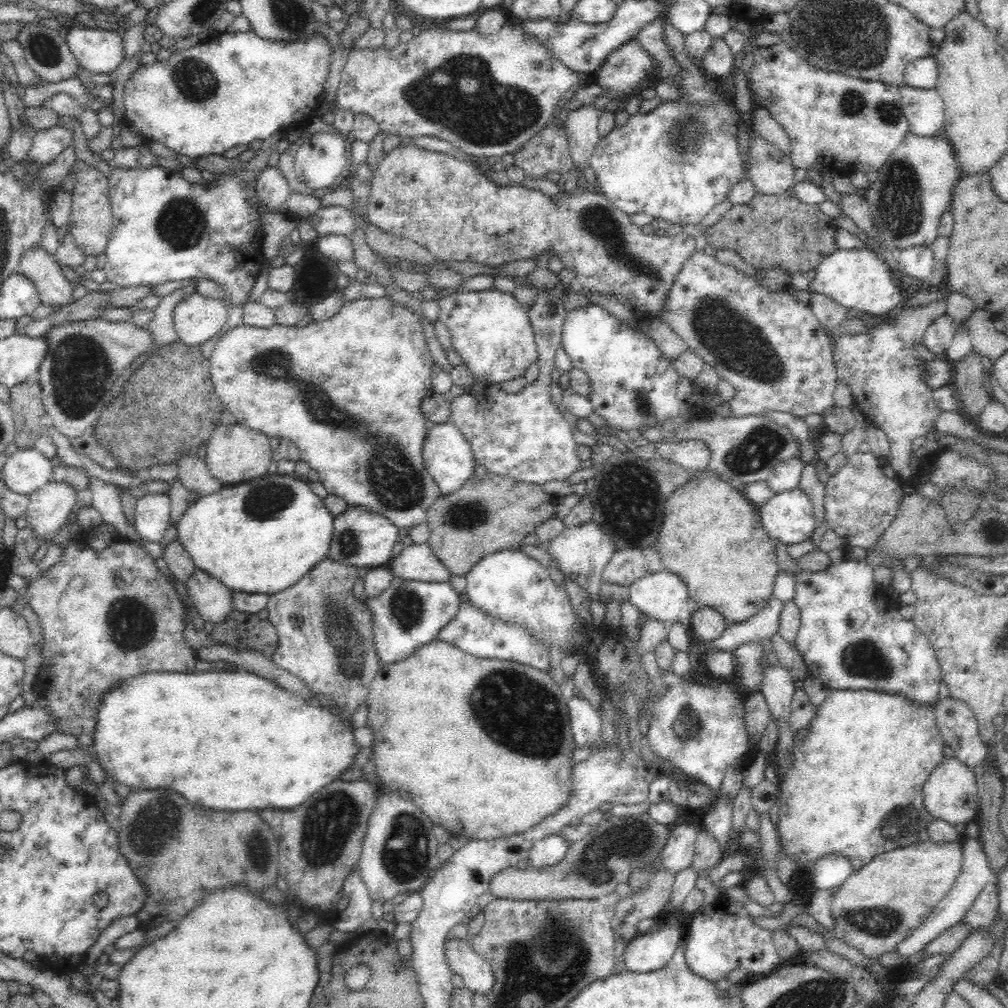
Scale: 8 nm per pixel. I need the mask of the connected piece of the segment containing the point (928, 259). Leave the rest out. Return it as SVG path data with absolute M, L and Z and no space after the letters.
M926 245L911 246L895 251L899 268L904 275L926 284L933 269L932 249Z

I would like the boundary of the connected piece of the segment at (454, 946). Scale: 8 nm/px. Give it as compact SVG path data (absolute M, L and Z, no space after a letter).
M447 940L444 954L450 972L460 975L468 990L484 996L492 992L494 986L492 965L476 953L467 940Z

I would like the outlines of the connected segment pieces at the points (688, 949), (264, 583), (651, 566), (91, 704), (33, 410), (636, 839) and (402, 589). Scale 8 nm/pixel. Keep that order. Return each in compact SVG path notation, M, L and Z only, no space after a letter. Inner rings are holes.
M720 894L716 900L703 905L692 917L685 934L684 958L690 970L709 981L727 977L734 969L744 969L753 977L769 975L786 963L778 957L771 933L760 928L748 911L738 902Z
M269 474L264 476L251 478L242 483L237 483L231 486L224 486L214 493L202 495L195 500L184 512L182 518L177 522L177 539L180 545L188 551L190 557L194 561L195 567L198 567L212 577L219 578L224 586L231 591L254 593L254 594L274 594L280 590L286 590L292 584L296 584L304 574L308 574L308 570L312 570L312 566L316 566L316 562L324 560L328 557L328 550L330 550L330 542L332 542L332 526L334 526L334 515L330 513L328 507L324 506L324 501L318 497L308 485L309 481L304 478L295 477L293 474Z
M653 547L623 548L615 551L604 567L601 579L622 586L663 569L660 555Z
M86 531L79 536L70 538L62 558L42 572L36 580L32 581L26 588L24 598L34 612L38 615L39 622L43 628L44 644L42 650L43 662L36 677L41 696L48 699L46 709L56 717L56 731L79 736L82 733L92 734L96 728L96 712L100 706L100 700L106 692L112 690L110 686L116 686L126 678L135 677L144 673L176 672L184 673L194 672L194 664L197 662L197 653L184 639L184 624L186 624L186 615L184 615L184 606L178 593L174 590L170 580L154 565L154 559L144 551L141 545L126 541L123 538L113 540L103 550L96 550L88 544L89 537Z
M36 377L36 382L28 380L28 382L22 382L16 384L16 386L9 388L10 392L10 409L13 414L14 431L15 431L15 444L18 449L32 448L34 443L40 438L40 420L44 414L45 407L42 401L42 386L39 384L39 380Z
M642 812L642 814L636 814L636 816L626 816L626 818L618 818L618 816L607 815L602 819L598 825L592 827L588 834L579 842L570 845L569 850L565 854L565 857L561 862L554 864L554 866L548 866L547 868L534 868L528 866L525 870L520 870L516 867L511 867L502 870L499 874L496 874L495 878L492 878L490 885L488 885L488 891L490 891L493 898L510 898L518 900L562 900L562 899L597 899L604 900L608 894L615 892L616 886L620 883L628 883L631 878L632 872L637 869L646 869L647 865L661 861L661 852L666 847L671 832L671 826L660 825L658 822L651 820L648 812Z
M393 577L389 587L376 598L365 595L371 612L373 643L381 666L404 660L420 646L438 638L448 622L458 614L463 596L454 591L449 581L424 582Z

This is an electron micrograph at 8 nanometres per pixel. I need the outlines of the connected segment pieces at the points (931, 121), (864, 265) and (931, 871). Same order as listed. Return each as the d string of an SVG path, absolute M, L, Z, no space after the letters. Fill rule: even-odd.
M905 84L899 87L909 132L924 137L941 134L945 126L945 106L936 89L918 89Z
M868 246L854 250L837 248L820 261L815 272L816 276L809 282L807 290L811 293L818 290L843 308L867 312L874 318L880 318L898 309L898 304L902 302L901 288L893 278L889 265Z
M961 837L948 844L919 840L916 844L878 854L861 870L852 872L830 898L836 938L860 950L872 962L882 953L895 950L948 894L961 874L963 847L960 840Z

